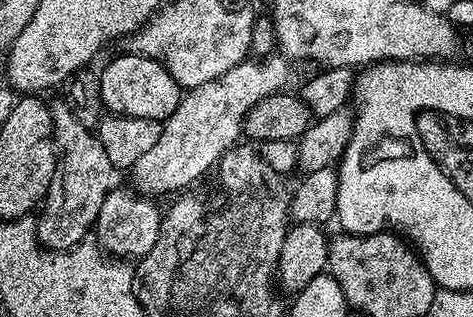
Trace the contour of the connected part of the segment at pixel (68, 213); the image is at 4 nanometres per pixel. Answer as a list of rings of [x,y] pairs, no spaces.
[[[59,103],[51,105],[52,139],[56,141],[58,171],[42,201],[40,216],[35,217],[36,236],[48,250],[63,250],[81,244],[93,231],[102,202],[118,184],[118,170],[110,158],[106,158],[106,150],[102,150],[102,142],[95,131],[82,126],[67,103]]]

